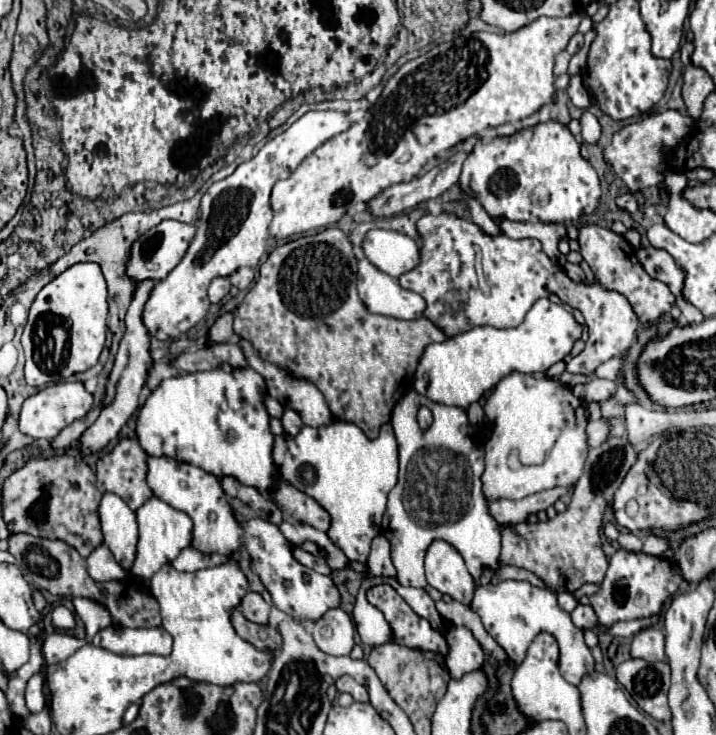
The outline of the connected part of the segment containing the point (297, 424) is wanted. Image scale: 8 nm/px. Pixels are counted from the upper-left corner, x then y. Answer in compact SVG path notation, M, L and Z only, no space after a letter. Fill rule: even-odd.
M285 409L281 421L283 421L283 427L285 427L285 431L287 431L289 435L297 435L297 433L301 431L301 427L303 427L301 417L299 417L293 409Z

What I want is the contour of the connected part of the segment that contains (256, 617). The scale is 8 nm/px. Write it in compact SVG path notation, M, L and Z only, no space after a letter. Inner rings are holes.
M249 591L249 593L243 597L239 609L241 609L241 613L243 613L249 621L253 621L253 623L257 623L257 625L265 625L265 623L269 621L269 605L267 605L267 603L263 601L263 597L261 597L259 593L255 593L255 591Z

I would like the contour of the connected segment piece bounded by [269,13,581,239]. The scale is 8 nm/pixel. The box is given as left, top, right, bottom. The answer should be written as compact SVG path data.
M573 13L561 19L539 17L533 23L513 33L473 33L469 39L457 37L455 41L433 47L429 53L405 63L383 87L381 103L373 105L369 115L355 123L349 131L329 139L315 149L287 179L277 181L271 191L273 221L269 235L275 239L289 239L307 231L325 229L331 223L341 221L351 203L371 201L383 189L411 181L421 167L437 153L451 149L459 141L479 135L487 127L499 127L505 123L517 123L543 105L555 103L555 57L567 47L569 39L577 33L581 15Z

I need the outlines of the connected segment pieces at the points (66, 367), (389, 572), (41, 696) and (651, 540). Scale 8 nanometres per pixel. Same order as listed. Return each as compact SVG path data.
M77 263L63 271L59 277L55 277L49 285L45 285L31 305L29 321L21 335L21 345L27 359L25 381L31 387L43 387L69 379L75 373L87 371L89 367L97 365L99 355L105 347L105 335L107 335L107 284L103 279L103 273L97 263Z
M377 535L371 545L365 577L395 577L397 575L395 567L391 563L389 551L391 551L389 541L383 535Z
M41 673L33 675L29 679L29 683L27 683L27 689L25 689L25 701L27 701L27 709L31 713L39 713L43 709L43 705L45 705L45 693L43 693L43 689L45 689L43 675Z
M649 535L645 539L645 547L643 547L643 553L649 553L649 555L655 555L655 557L661 557L667 549L671 547L671 541L667 537L657 537L657 535Z

